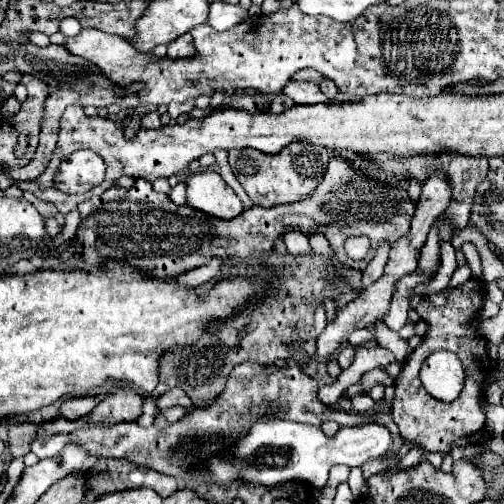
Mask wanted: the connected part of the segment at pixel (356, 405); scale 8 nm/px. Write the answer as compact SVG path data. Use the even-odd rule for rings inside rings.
M359 394L359 396L351 398L351 402L353 402L353 412L359 414L359 416L367 414L367 412L373 408L373 404L375 404L369 394Z

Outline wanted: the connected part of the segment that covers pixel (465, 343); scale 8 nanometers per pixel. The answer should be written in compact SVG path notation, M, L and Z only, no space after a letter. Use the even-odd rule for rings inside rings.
M477 278L459 284L457 288L445 288L447 302L435 308L427 298L423 298L417 306L417 314L427 324L427 334L423 342L409 354L403 362L401 374L395 378L395 400L391 408L391 416L401 430L401 436L421 444L427 452L443 452L447 454L453 440L479 432L485 426L485 412L483 412L483 390L487 386L487 376L491 372L491 360L487 356L487 342L479 334L475 320L479 310L485 302L485 288ZM435 350L449 350L459 356L465 368L465 386L457 400L443 402L433 398L419 380L419 368L427 360L429 354Z

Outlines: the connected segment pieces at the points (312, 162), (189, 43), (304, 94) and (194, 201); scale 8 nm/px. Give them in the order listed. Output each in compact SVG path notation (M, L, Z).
M291 142L291 146L285 146L281 154L263 154L259 150L231 150L229 152L229 164L233 168L233 174L237 176L239 184L247 192L247 196L253 200L255 206L277 206L277 204L289 204L305 198L315 190L315 186L321 182L327 160L329 160L327 148L313 148L311 144L303 142Z
M183 34L181 38L173 40L167 46L167 56L169 58L185 58L185 56L193 56L195 48L193 48L193 38L191 34Z
M291 80L283 88L283 92L295 102L295 104L315 104L315 102L327 102L327 96L319 90L313 82L299 82Z
M203 170L187 178L187 202L191 208L223 220L243 212L241 200L215 170Z

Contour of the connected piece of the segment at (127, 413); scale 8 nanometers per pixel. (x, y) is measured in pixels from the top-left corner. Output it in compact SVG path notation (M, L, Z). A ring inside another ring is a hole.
M117 388L113 394L105 396L93 412L87 416L91 422L129 422L137 420L143 410L143 396L137 394L133 388Z

